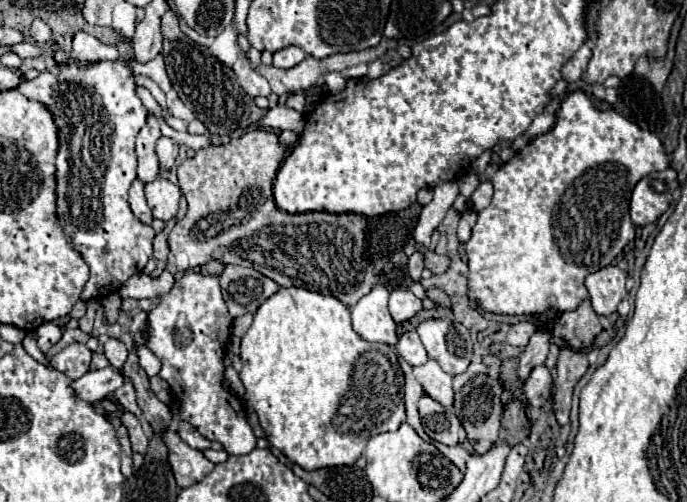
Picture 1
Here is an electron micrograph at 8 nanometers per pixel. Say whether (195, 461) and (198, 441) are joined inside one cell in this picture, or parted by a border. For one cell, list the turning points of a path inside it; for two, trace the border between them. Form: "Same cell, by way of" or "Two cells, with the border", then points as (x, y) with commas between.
Two cells, with the border (174, 424), (177, 429), (177, 434), (181, 437), (181, 440), (185, 442), (185, 444), (188, 444), (191, 448), (201, 450)

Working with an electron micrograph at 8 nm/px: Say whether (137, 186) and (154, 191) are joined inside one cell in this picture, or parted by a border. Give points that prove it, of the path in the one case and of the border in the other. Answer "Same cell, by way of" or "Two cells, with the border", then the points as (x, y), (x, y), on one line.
Two cells, with the border (144, 183), (144, 195), (147, 204), (149, 205), (151, 212), (153, 213), (154, 218)

